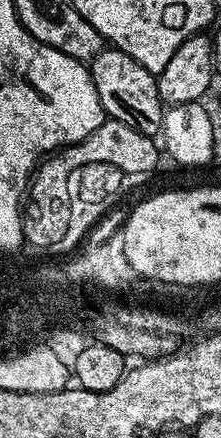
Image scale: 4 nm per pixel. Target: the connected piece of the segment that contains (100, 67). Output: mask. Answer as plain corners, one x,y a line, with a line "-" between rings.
106,48
94,56
88,68
99,104
112,121
122,122
127,124
127,128
135,128
135,132
150,136
162,133
166,107
159,96
157,74
150,67
139,64
139,60
127,56
127,52

